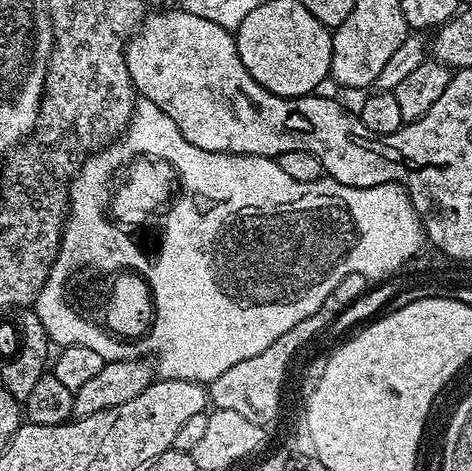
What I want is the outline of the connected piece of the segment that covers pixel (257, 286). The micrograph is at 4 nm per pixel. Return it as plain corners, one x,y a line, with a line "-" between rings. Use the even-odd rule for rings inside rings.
132,117
126,131
119,141
108,145
97,153
87,157
68,188
68,216
64,222
64,233
60,237
60,250
50,267
50,275
41,287
40,294
34,302
34,308
42,327
46,327
48,340
53,346
81,345
90,347
106,361
135,361
147,358
147,353
156,356
154,369
161,378
173,377
187,381
207,383
218,379
222,371
234,367
234,363
242,363
242,359
250,359
250,355
258,355
258,351
266,351
278,335
286,335
290,327
302,323
326,300
326,295
346,279
346,275
357,273
368,278
369,282
380,283
392,272
403,270
411,259
413,249
420,244
420,233
424,229
420,218
412,216
409,209
411,199
408,192
394,181
387,181
374,187
355,189
333,181
325,175
318,155
310,155
310,151
286,151
281,157
255,157
241,153
211,153
202,151
202,147
194,147
194,143
186,143
182,131
174,127
174,119
169,121
136,121
-
124,265
128,269
140,269
136,277
148,277
152,281
152,293
156,293
158,311
148,309
148,300
144,298
144,281
124,281
-
72,273
96,273
100,279
88,291
88,323
80,317
74,319
74,313
66,307
64,299
64,283

